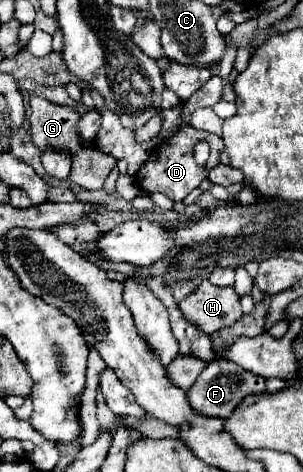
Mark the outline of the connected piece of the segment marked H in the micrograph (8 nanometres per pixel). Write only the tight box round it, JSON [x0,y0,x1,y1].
[179,281,243,335]

